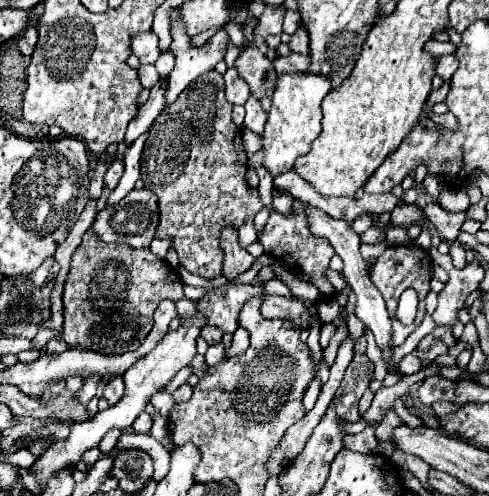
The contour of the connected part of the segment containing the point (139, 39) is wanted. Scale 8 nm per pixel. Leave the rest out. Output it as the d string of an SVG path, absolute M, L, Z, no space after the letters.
M152 31L134 35L134 37L130 39L130 51L140 59L142 65L152 65L152 63L156 63L156 59L160 57L158 37L156 37Z

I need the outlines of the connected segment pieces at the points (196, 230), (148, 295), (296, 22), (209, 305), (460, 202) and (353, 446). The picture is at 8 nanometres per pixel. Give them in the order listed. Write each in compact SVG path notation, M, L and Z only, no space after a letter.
M208 71L190 83L188 89L184 89L178 99L156 117L150 129L144 143L144 155L140 159L140 175L144 187L158 195L160 225L156 229L156 237L172 237L172 247L180 257L180 265L192 275L206 279L218 277L224 261L224 253L220 249L220 231L226 225L240 227L246 217L254 217L262 209L258 191L252 191L246 185L246 165L248 157L240 139L240 129L232 121L232 105L224 97L224 79L216 71Z
M88 229L82 237L80 247L72 255L72 269L68 275L68 283L64 289L64 331L62 339L68 347L82 347L102 355L122 355L126 351L138 349L144 337L150 333L154 313L160 299L182 299L182 281L174 269L166 265L160 257L156 257L148 247L132 249L116 243L104 243Z
M286 9L283 21L283 32L293 35L301 26L301 17L299 13L293 10Z
M268 281L266 285L240 285L230 283L216 289L210 289L206 297L200 301L200 311L208 317L208 325L220 327L224 333L234 333L238 329L238 313L240 307L252 299L252 295L286 295L294 297L292 291L282 281Z
M444 187L438 195L438 203L444 211L450 211L450 213L456 213L456 211L466 211L470 207L468 203L468 195L460 189L454 189L454 187Z
M366 427L362 433L358 435L346 435L344 437L344 447L348 447L350 451L356 451L356 453L364 453L364 455L370 455L376 451L378 447L378 441L376 441L376 435L374 435L374 427Z

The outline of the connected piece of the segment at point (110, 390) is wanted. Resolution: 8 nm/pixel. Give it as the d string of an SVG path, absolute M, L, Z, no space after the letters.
M116 377L110 383L106 383L106 387L104 387L104 399L110 405L116 405L122 399L122 395L124 395L124 381L122 381L122 377Z

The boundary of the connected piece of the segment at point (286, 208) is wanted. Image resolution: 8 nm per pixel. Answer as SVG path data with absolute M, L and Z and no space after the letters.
M274 195L274 201L272 201L274 209L280 211L280 213L284 213L284 215L288 215L292 211L294 203L296 203L296 199L292 195Z

